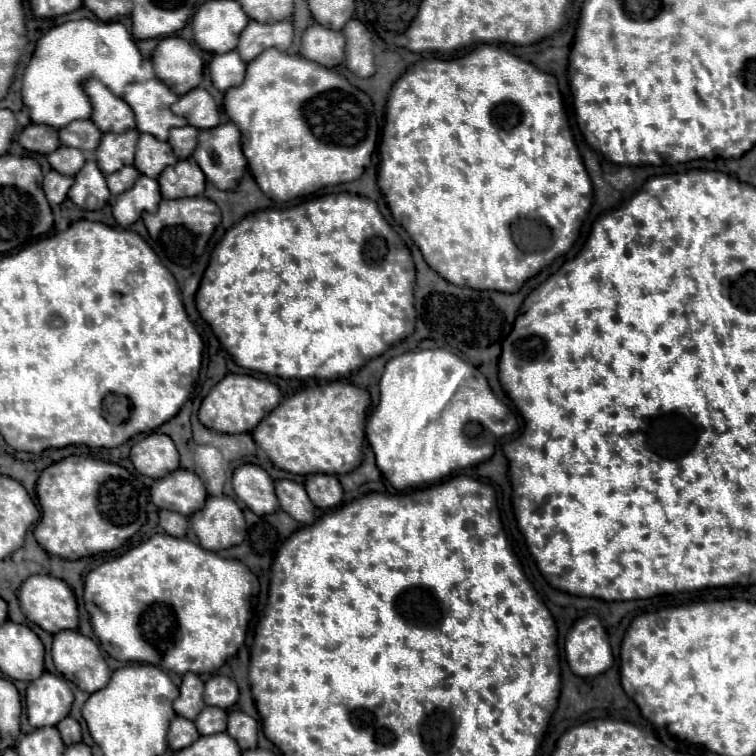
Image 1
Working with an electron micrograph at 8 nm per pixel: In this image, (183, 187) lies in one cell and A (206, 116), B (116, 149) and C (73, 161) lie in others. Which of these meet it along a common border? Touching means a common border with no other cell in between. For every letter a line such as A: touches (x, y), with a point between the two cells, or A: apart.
A: apart
B: apart
C: apart

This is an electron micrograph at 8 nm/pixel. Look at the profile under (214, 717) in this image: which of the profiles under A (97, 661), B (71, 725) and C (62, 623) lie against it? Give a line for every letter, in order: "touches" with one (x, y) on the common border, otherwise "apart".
A: apart
B: apart
C: apart

